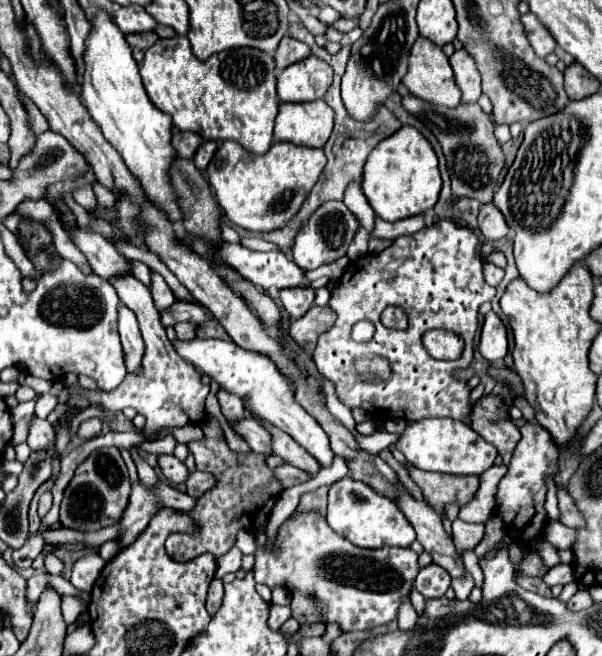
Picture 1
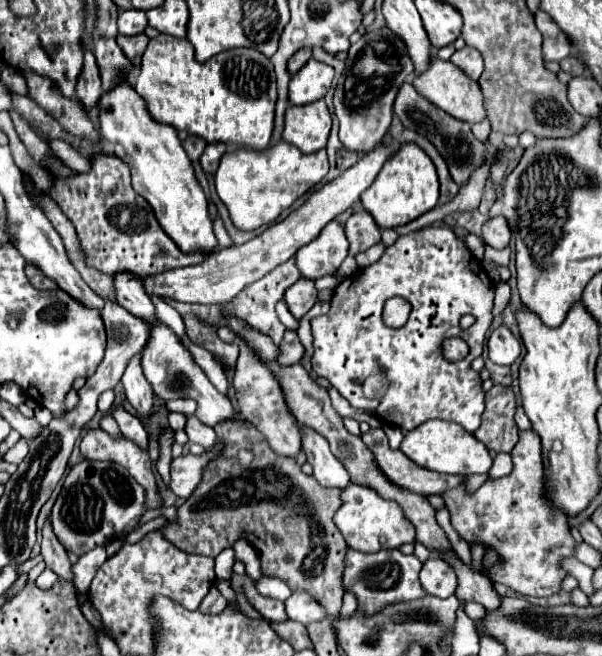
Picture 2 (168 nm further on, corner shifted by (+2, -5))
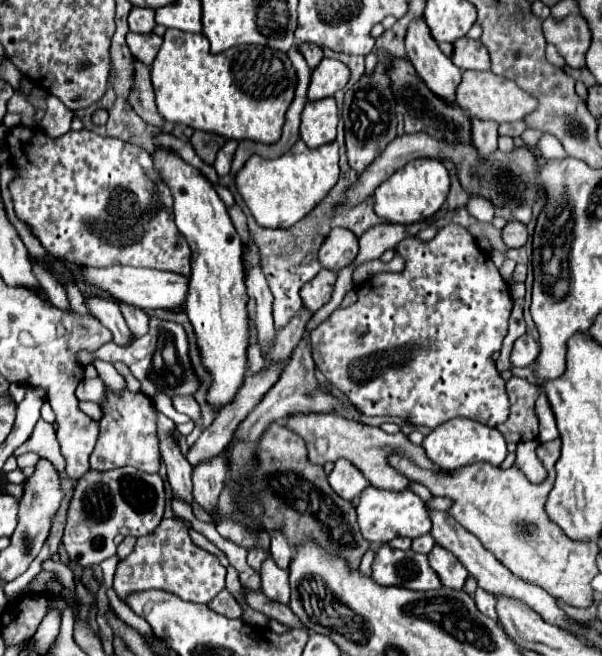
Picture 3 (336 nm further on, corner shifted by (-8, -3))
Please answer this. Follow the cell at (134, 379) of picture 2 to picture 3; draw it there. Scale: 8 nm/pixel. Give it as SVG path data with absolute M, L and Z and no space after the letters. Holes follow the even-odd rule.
M155 410L157 416L157 436L159 436L159 450L161 450L161 460L167 466L167 478L173 488L173 494L193 502L191 498L191 464L187 458L181 454L177 438L175 438L175 424L169 420L163 412Z

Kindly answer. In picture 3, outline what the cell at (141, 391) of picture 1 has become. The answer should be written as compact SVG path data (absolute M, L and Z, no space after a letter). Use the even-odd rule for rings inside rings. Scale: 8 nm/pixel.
M171 498L171 510L173 510L173 514L175 516L179 516L179 518L183 518L183 520L193 520L193 510L191 510L191 506L183 500L183 498Z

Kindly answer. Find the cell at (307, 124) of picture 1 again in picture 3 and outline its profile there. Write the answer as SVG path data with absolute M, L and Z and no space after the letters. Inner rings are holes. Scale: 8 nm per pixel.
M323 98L307 102L301 114L301 140L309 148L319 148L323 144L335 142L339 112L335 98Z

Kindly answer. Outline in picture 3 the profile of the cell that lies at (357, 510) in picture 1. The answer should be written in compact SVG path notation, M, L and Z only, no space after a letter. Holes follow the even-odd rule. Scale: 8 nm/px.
M369 486L361 492L361 496L355 504L355 510L357 510L357 522L361 528L361 534L369 542L387 544L389 540L393 540L397 536L417 538L431 530L431 520L429 520L425 502L411 490L391 492L391 490L381 490L381 488Z

